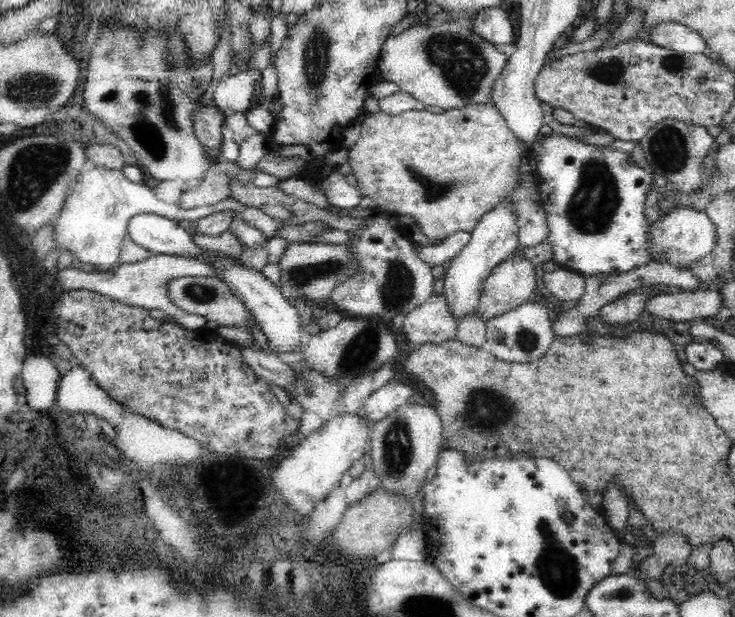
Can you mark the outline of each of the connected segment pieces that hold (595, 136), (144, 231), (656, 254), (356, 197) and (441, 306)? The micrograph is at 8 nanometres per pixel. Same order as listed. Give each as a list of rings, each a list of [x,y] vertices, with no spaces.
[[[544,101],[541,102],[541,107],[543,110],[543,122],[552,130],[553,134],[556,134],[556,137],[569,138],[570,141],[583,142],[585,145],[593,146],[594,148],[608,147],[608,144],[613,140],[612,136],[607,133],[601,133],[599,130],[595,130],[586,127],[576,127],[576,126],[567,126],[560,124],[554,118],[554,107],[551,104],[548,104]]]
[[[136,213],[127,222],[127,235],[155,255],[198,255],[192,236],[188,235],[176,221],[156,213]]]
[[[684,202],[681,207],[672,208],[647,224],[647,257],[649,262],[669,264],[676,270],[691,270],[694,262],[702,260],[712,250],[715,240],[715,226],[708,215]]]
[[[337,170],[320,180],[321,190],[326,195],[327,202],[340,209],[352,209],[358,206],[362,193],[355,182]]]
[[[434,293],[426,304],[422,304],[416,310],[408,312],[403,319],[403,324],[406,342],[408,342],[408,346],[412,351],[420,349],[425,345],[432,345],[434,347],[443,346],[447,341],[456,339],[458,331],[457,323],[448,312],[445,298],[443,295],[436,297]]]

